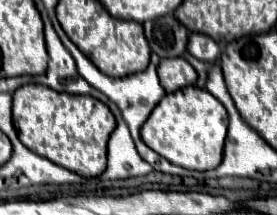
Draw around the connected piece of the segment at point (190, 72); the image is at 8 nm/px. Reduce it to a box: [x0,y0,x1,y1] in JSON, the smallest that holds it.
[158,58,196,92]

